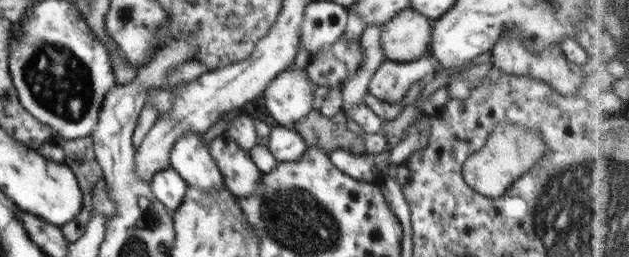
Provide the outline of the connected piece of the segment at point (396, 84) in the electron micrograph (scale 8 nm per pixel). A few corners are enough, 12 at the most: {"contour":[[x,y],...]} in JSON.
{"contour":[[428,55],[409,62],[385,60],[368,91],[399,101],[413,83],[441,66]]}

